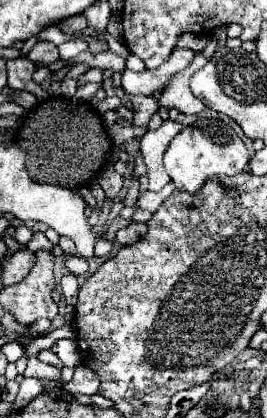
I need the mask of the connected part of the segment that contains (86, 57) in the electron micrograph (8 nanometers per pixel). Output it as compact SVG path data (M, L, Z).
M89 50L83 52L81 56L75 58L77 62L85 62L91 68L99 70L113 70L113 72L123 72L125 70L125 60L121 56L115 56L111 52L101 52L101 54L91 54Z

